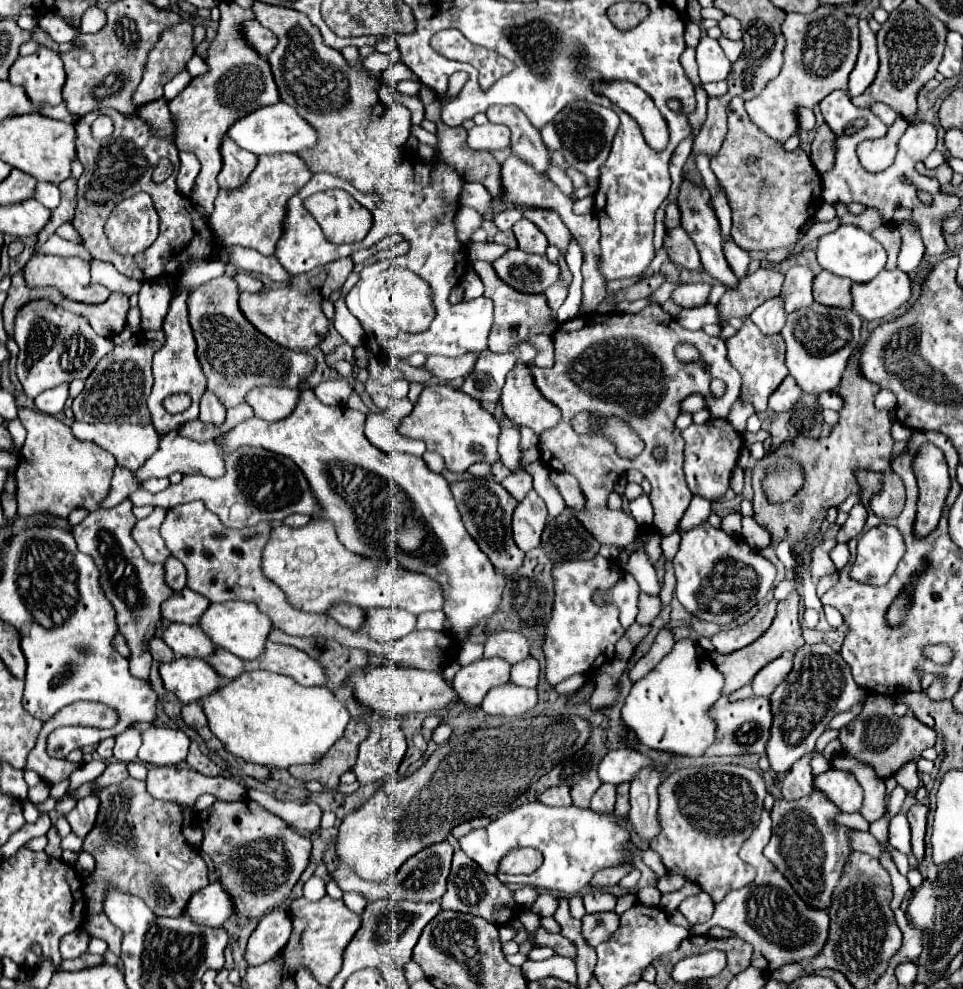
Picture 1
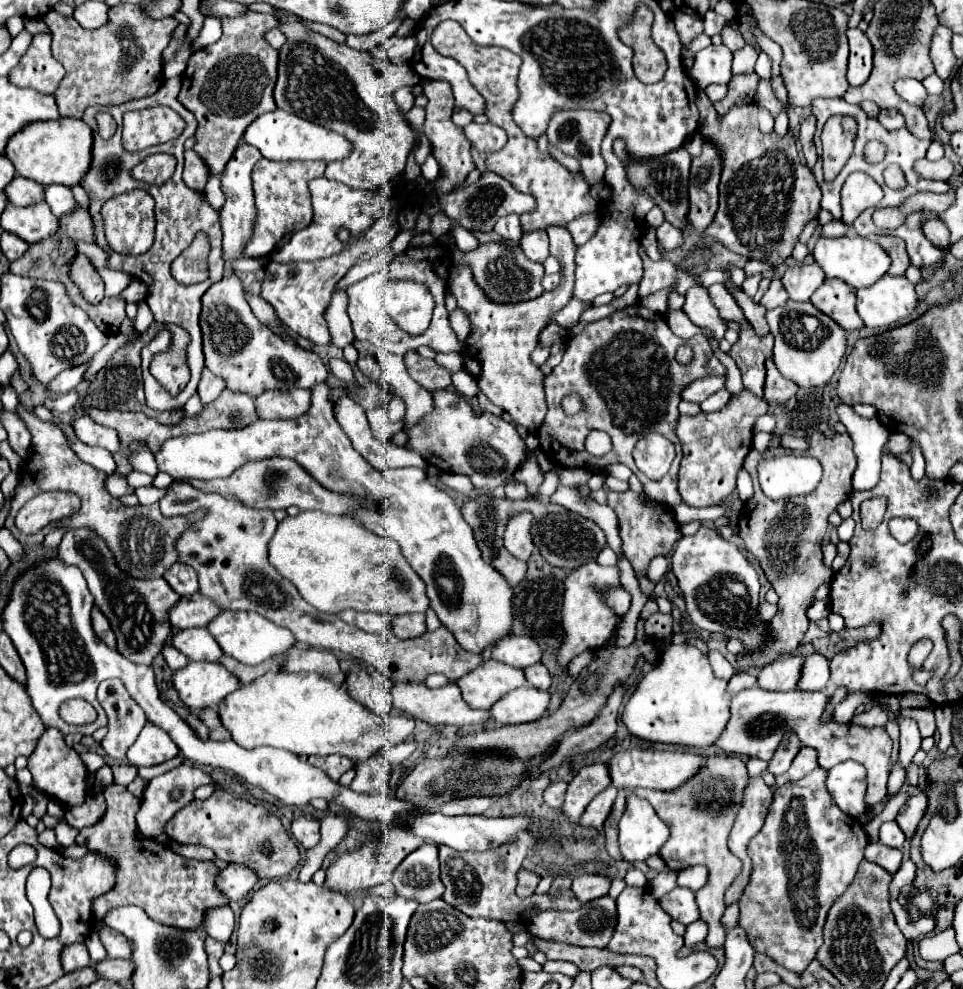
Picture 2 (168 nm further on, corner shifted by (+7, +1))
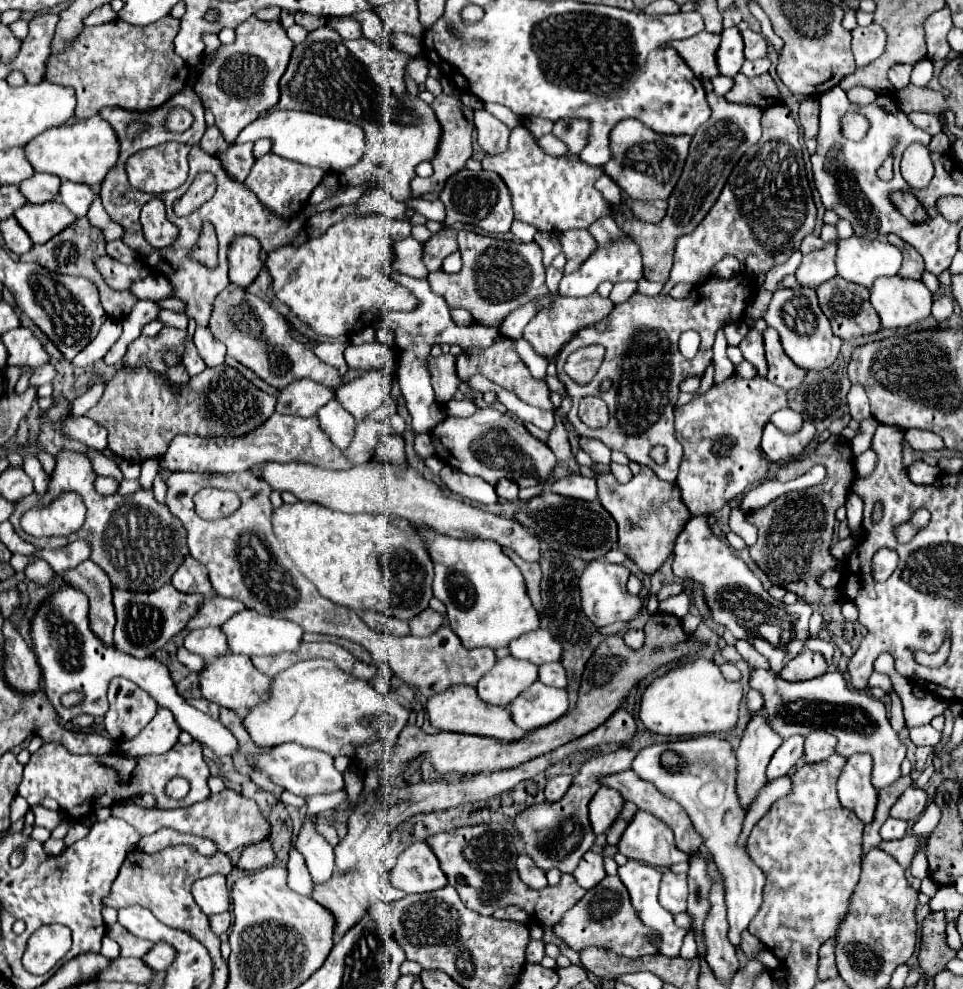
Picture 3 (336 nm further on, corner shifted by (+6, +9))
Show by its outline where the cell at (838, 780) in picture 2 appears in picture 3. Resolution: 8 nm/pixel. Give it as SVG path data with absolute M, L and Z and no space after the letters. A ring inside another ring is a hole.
M867 753L847 759L837 781L837 793L843 807L855 811L863 823L871 823L877 789L871 785L871 757Z

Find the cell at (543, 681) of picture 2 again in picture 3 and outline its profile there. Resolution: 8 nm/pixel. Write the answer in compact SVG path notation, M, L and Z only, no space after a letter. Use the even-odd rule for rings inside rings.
M545 663L539 667L539 681L551 687L567 687L567 673L561 663Z

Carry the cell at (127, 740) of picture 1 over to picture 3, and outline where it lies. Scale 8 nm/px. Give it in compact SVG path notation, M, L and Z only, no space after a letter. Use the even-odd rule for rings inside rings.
M115 677L109 683L107 699L109 711L105 713L105 729L117 743L135 737L157 713L157 703L143 689L123 677Z

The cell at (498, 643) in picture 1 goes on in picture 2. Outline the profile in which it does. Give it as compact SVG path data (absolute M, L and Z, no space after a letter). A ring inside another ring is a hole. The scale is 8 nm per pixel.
M508 635L508 637L504 637L504 641L500 641L500 645L496 645L492 649L492 659L524 669L534 663L540 663L542 649L532 637Z

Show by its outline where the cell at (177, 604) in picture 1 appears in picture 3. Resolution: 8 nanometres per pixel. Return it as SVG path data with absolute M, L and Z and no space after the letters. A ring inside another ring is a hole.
M211 595L201 603L195 617L189 619L187 629L201 629L201 627L221 627L233 613L243 611L245 605L237 599L225 599L219 595Z

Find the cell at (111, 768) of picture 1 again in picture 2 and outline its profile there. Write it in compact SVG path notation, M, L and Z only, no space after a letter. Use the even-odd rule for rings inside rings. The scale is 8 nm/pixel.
M114 763L112 771L114 771L114 783L128 785L136 777L138 769L134 765L128 765L128 763Z

